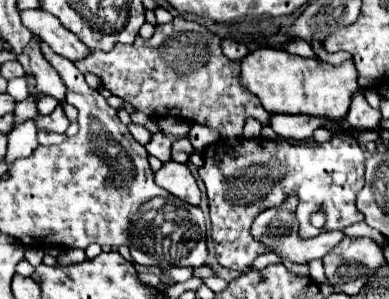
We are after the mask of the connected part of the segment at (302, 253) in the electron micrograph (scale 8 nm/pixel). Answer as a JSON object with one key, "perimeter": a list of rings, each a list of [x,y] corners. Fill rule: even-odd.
{"perimeter":[[[263,213],[253,221],[251,235],[255,241],[269,247],[269,251],[277,253],[283,261],[291,263],[309,263],[313,259],[323,259],[333,245],[337,245],[343,239],[341,231],[329,231],[321,233],[315,239],[301,239],[297,235],[297,229],[291,227],[289,235],[271,235],[267,227],[263,227]]]}

